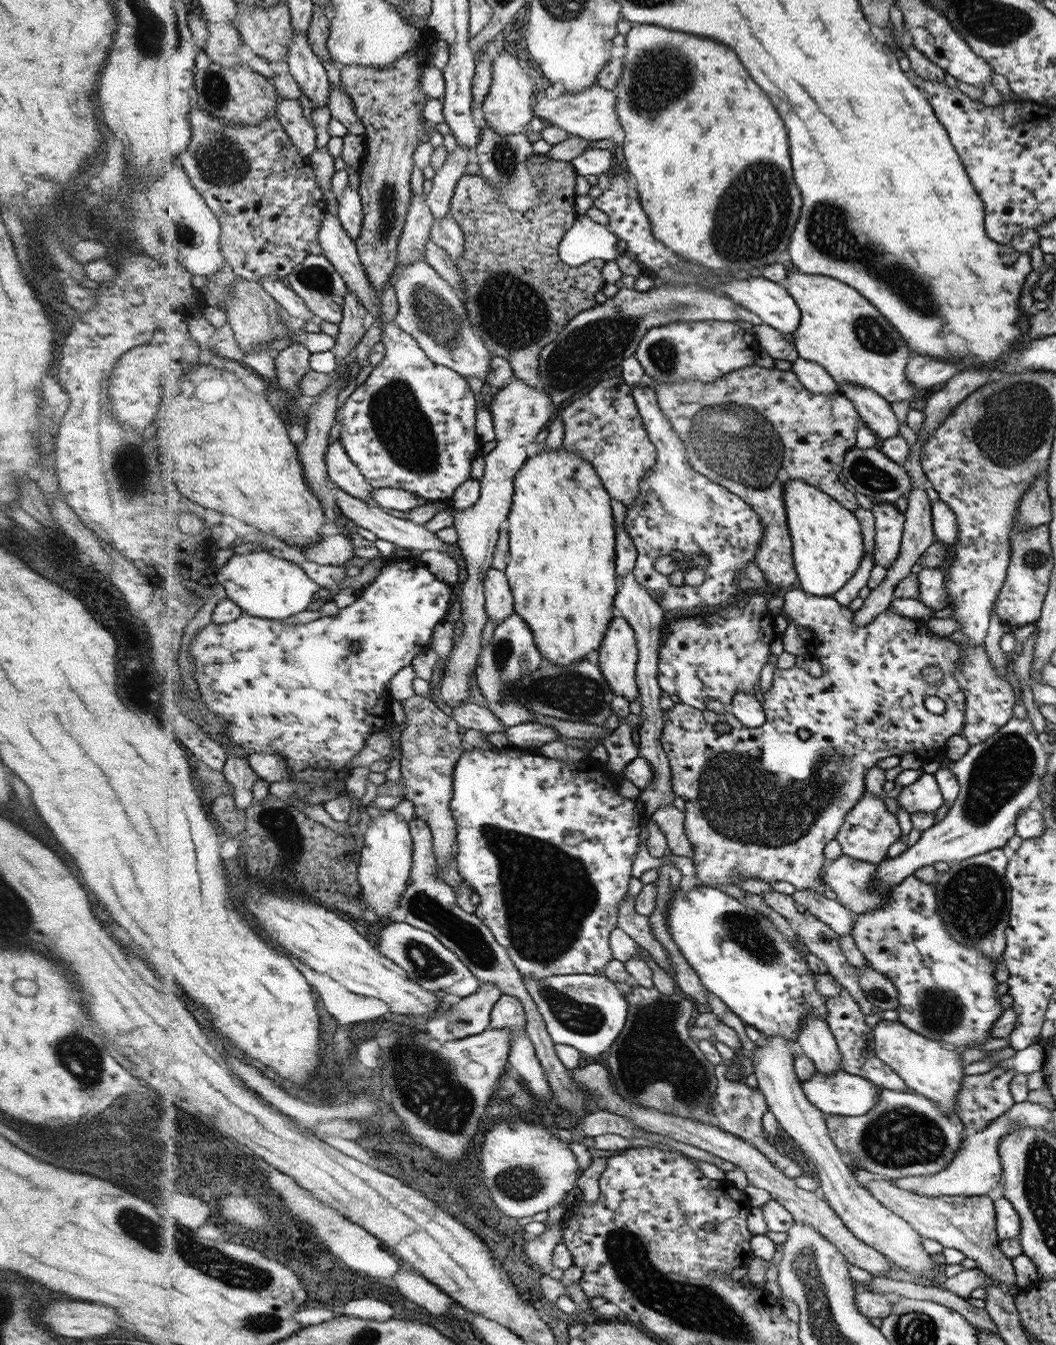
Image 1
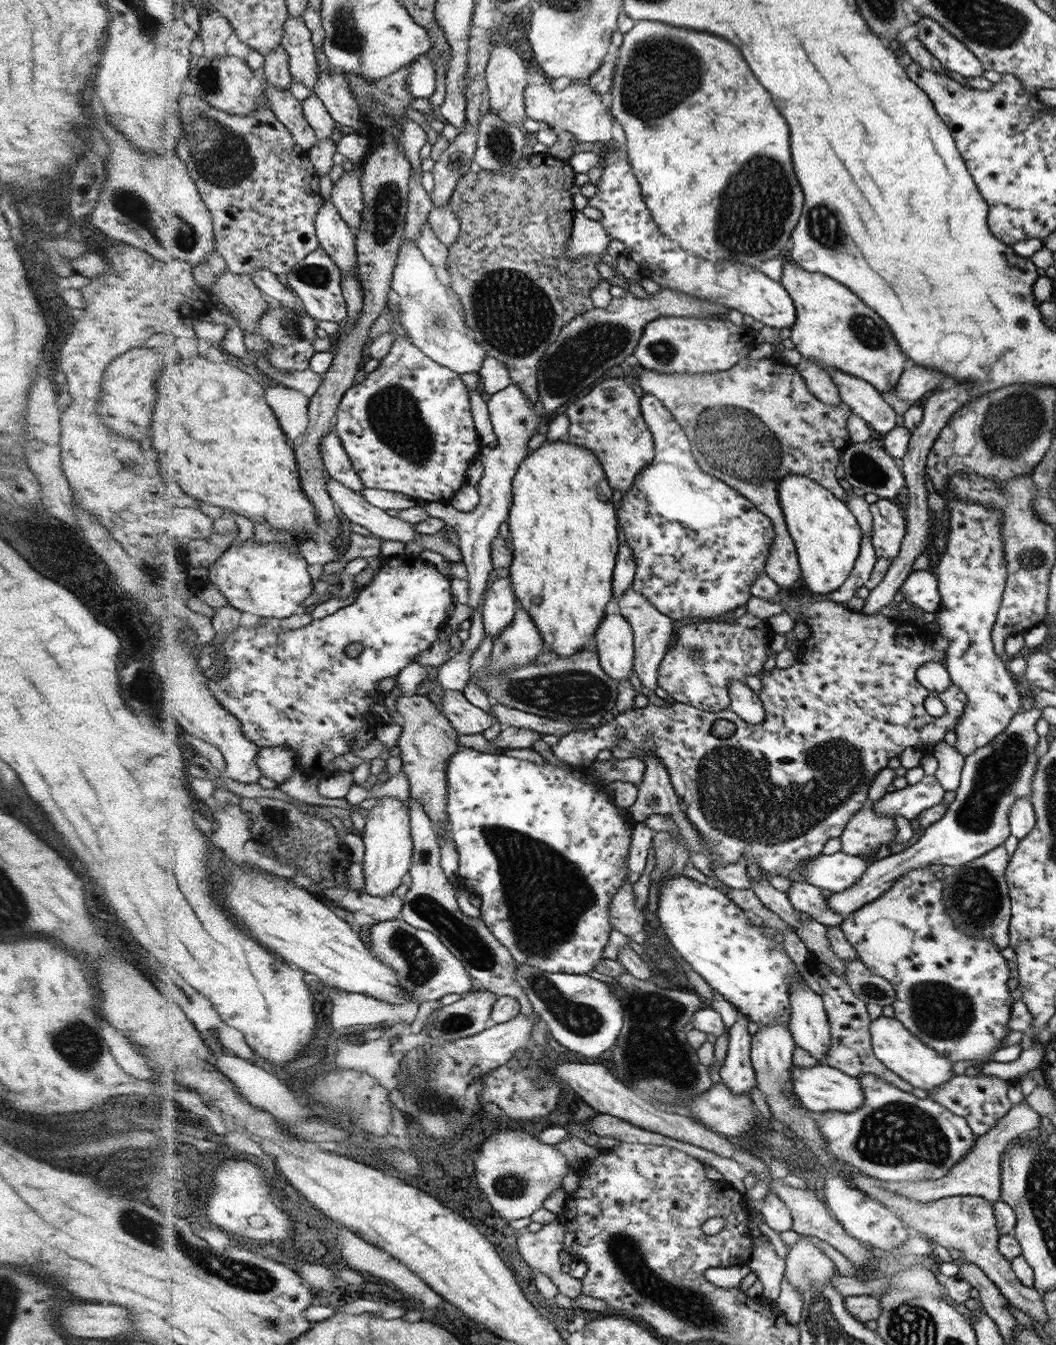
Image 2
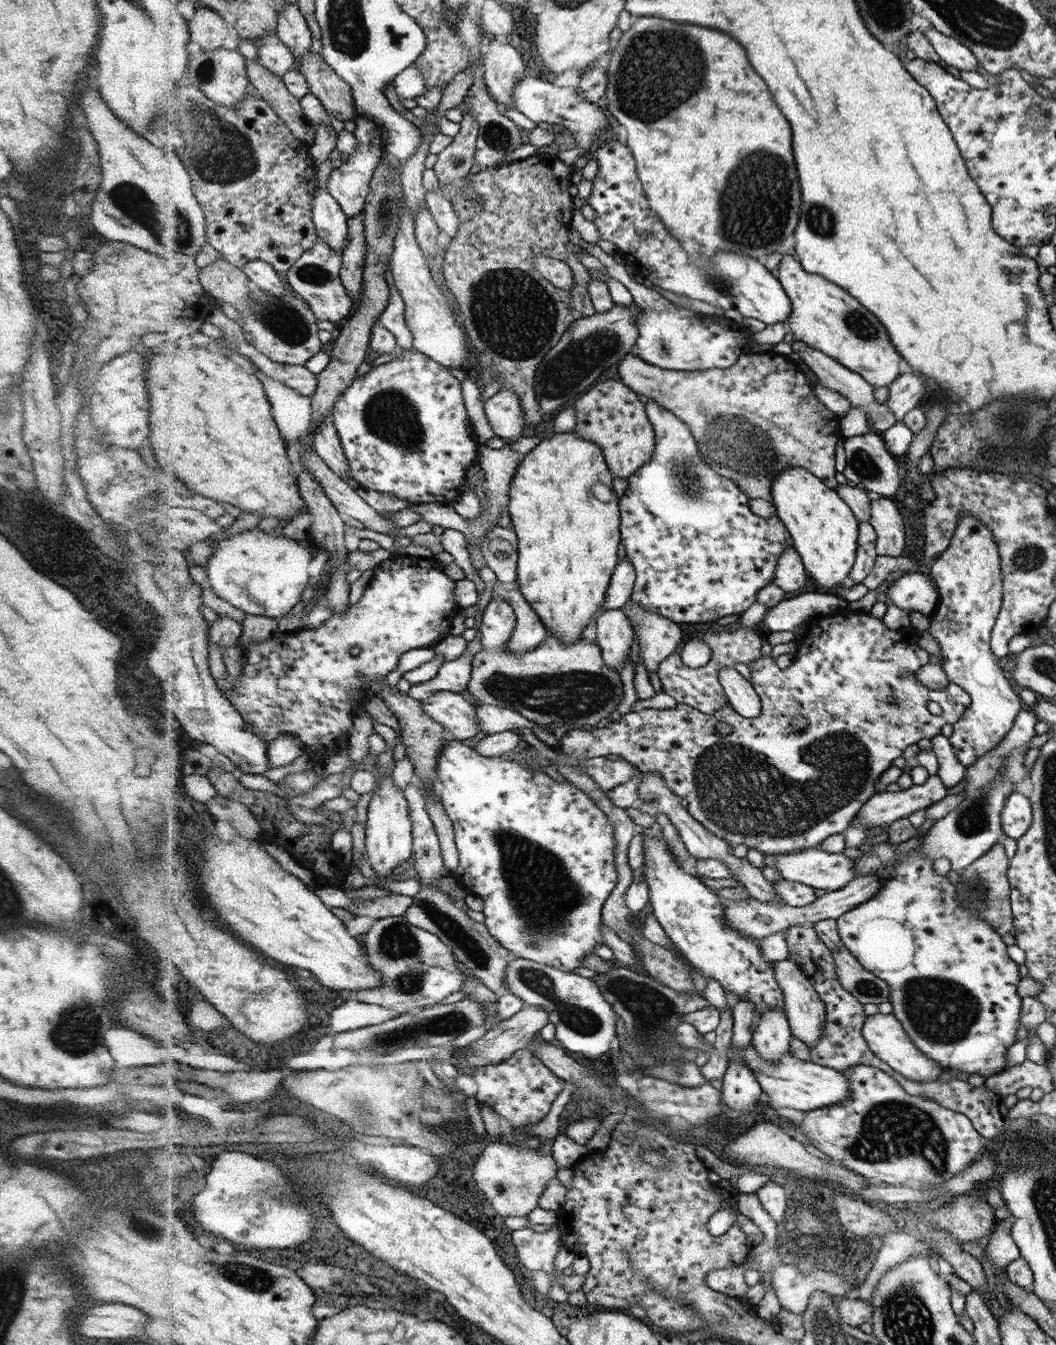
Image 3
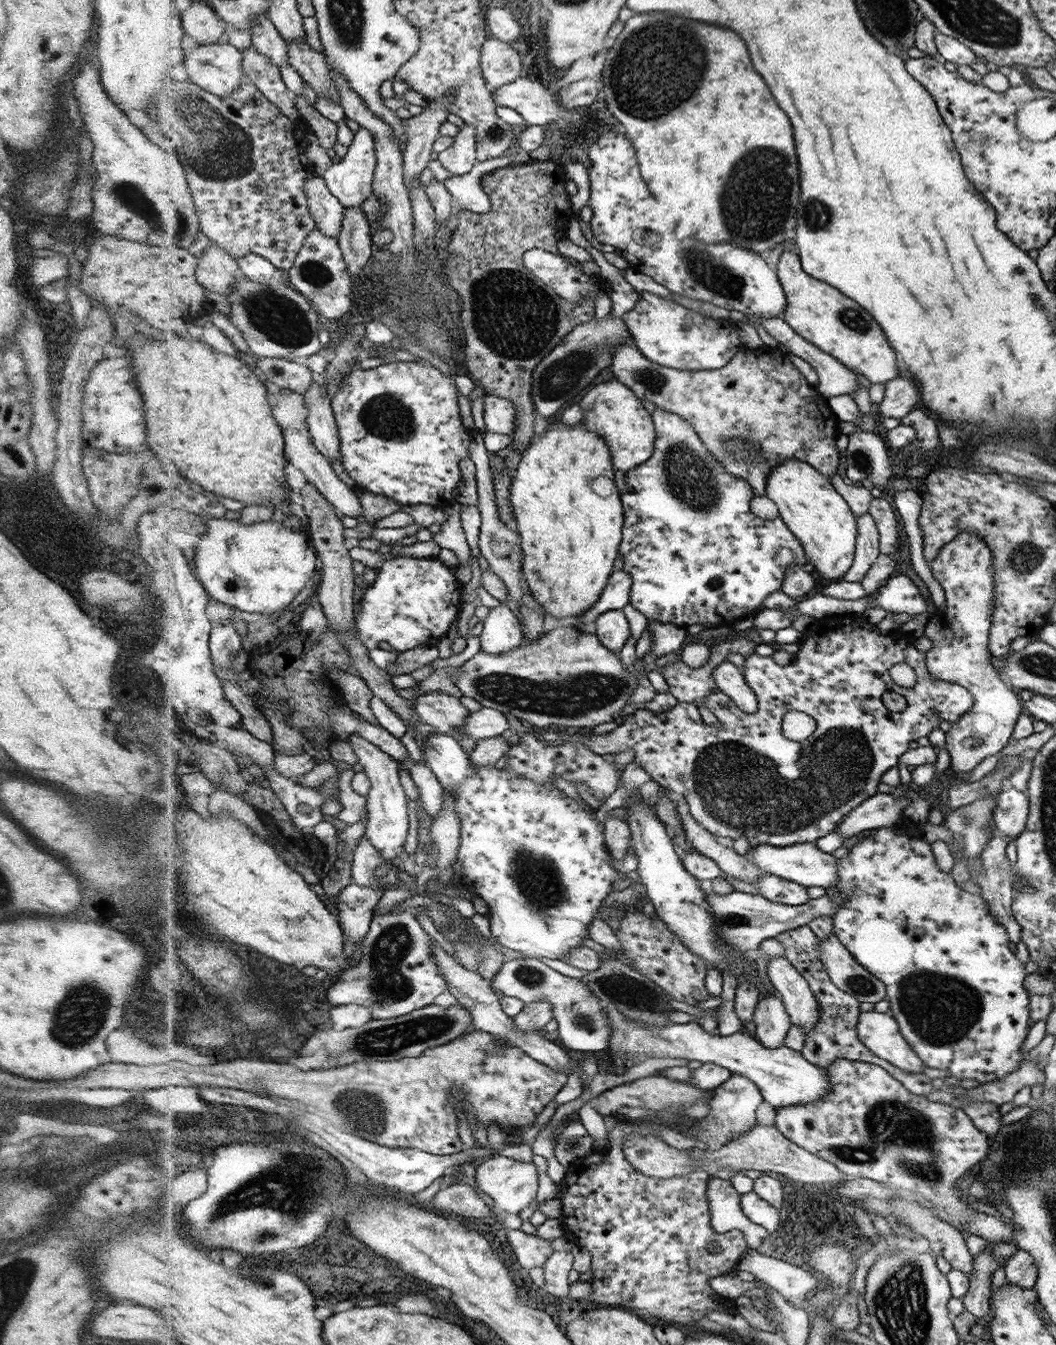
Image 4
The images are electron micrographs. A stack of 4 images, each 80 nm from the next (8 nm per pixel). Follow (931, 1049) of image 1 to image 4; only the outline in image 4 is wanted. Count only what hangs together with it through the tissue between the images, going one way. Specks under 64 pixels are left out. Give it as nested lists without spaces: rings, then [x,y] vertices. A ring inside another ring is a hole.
[[[875,1010],[861,1012],[856,1025],[859,1039],[878,1058],[902,1070],[922,1073],[925,1064],[900,1031],[894,1015]]]

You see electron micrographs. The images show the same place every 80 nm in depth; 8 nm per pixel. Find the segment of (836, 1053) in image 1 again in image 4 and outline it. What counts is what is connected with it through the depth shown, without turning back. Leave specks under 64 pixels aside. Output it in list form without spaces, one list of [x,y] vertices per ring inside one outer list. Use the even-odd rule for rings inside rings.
[[[773,956],[767,962],[767,974],[780,992],[792,1025],[801,1026],[807,1035],[820,1018],[820,1005],[808,981],[786,957]]]

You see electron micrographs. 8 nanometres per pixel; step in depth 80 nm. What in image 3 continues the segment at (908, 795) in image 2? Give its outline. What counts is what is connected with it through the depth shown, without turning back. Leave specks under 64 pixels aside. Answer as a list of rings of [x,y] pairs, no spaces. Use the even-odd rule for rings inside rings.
[[[938,773],[929,775],[924,784],[912,785],[901,792],[878,792],[856,814],[856,826],[889,826],[900,818],[908,818],[916,810],[928,809],[949,794]]]

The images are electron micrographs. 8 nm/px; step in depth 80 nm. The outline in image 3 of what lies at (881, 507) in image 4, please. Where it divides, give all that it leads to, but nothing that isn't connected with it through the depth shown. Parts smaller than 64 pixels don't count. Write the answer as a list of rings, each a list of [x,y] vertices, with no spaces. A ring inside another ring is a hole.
[[[880,496],[878,500],[871,501],[870,524],[874,527],[877,534],[876,550],[880,556],[901,556],[904,546],[906,546],[906,524],[904,518],[894,504],[893,498]]]

